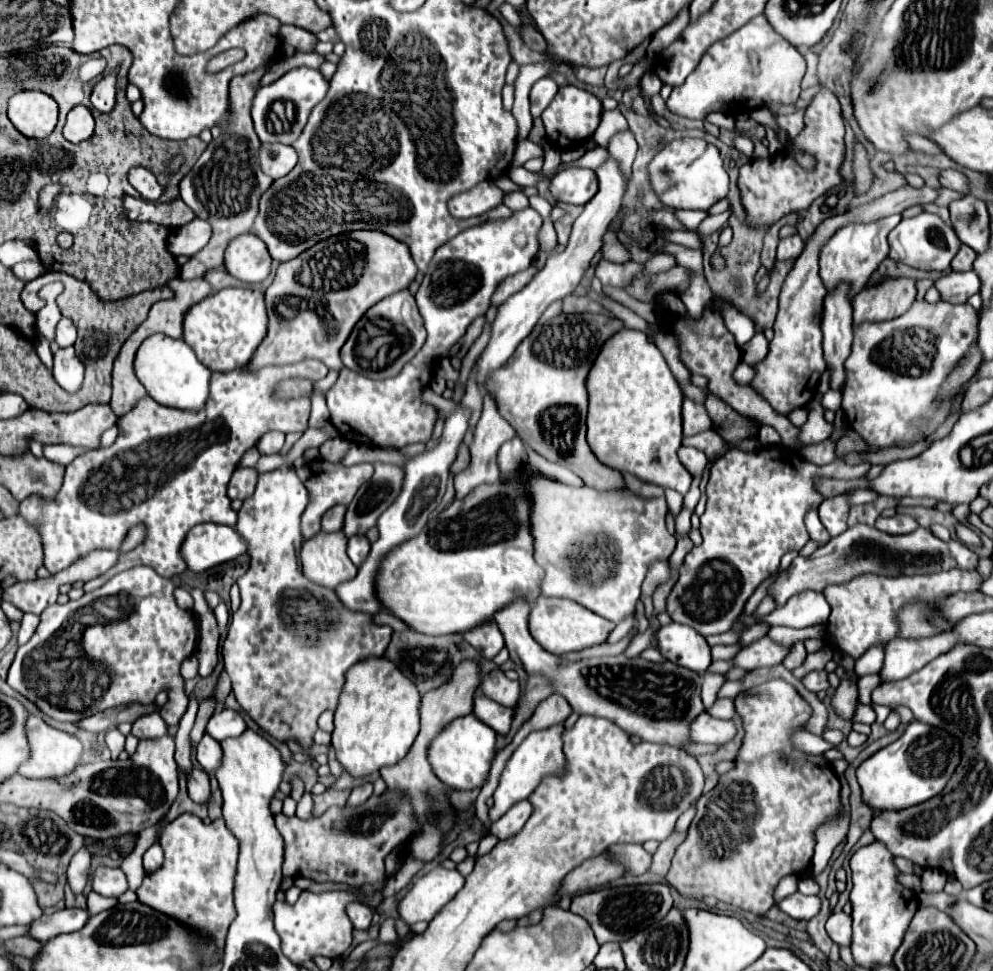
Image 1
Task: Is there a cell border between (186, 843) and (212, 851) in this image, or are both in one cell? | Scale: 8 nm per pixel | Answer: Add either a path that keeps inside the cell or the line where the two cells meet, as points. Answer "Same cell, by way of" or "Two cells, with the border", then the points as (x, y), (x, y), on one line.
Same cell, by way of (199, 851)

